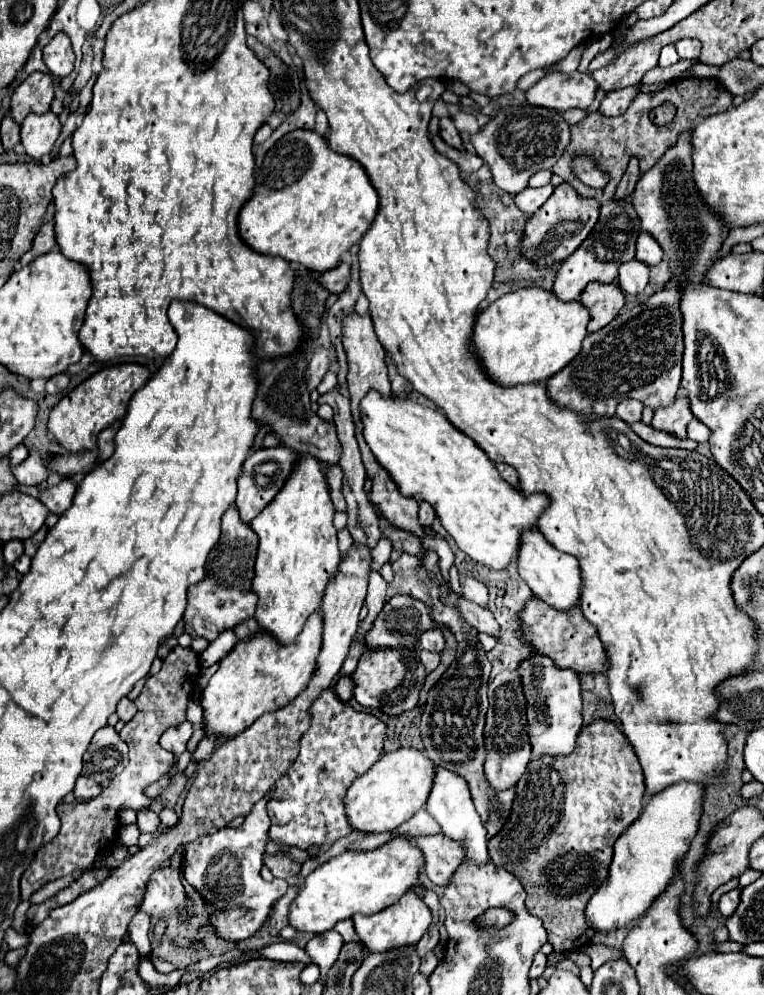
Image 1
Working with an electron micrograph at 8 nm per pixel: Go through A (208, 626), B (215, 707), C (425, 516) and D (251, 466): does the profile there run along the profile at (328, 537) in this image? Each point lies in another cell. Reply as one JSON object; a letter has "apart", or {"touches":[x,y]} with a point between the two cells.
{"A":{"touches":[253,569]},"B":{"touches":[294,639]},"C":"apart","D":{"touches":[278,491]}}

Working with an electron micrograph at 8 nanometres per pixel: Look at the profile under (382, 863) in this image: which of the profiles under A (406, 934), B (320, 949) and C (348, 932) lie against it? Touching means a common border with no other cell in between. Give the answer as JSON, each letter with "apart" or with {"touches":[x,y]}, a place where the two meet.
{"A":{"touches":[383,908]},"B":{"touches":[324,932]},"C":{"touches":[342,920]}}

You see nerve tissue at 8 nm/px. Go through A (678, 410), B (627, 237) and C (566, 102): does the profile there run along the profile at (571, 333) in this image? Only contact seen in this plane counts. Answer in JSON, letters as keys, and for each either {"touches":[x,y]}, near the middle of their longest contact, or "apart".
{"A":"apart","B":{"touches":[562,300]},"C":"apart"}

